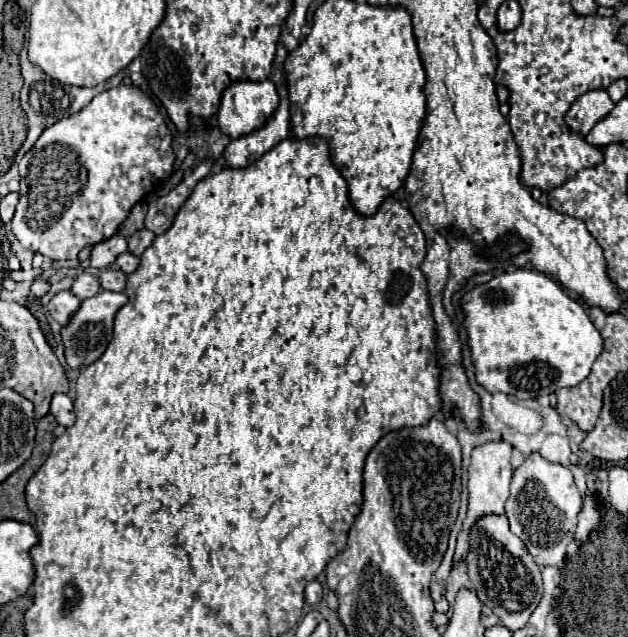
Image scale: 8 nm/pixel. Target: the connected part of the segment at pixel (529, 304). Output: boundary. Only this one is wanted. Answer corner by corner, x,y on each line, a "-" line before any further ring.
516,270
494,276
490,282
476,286
462,298
464,326
476,368
476,380
488,392
502,392
514,398
538,398
556,392
558,388
578,386
592,372
592,364
604,350
600,332
590,322
586,308
568,296
556,280
538,270

